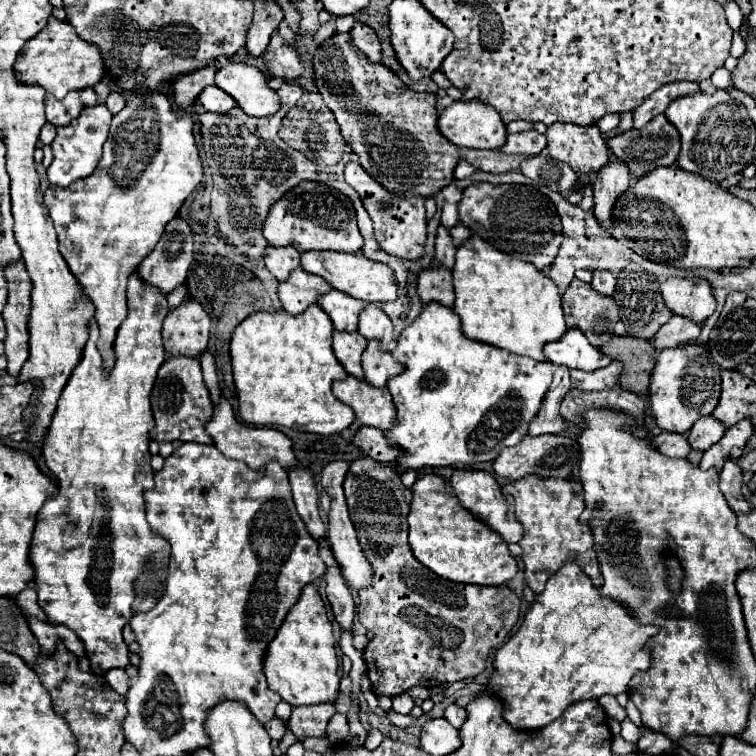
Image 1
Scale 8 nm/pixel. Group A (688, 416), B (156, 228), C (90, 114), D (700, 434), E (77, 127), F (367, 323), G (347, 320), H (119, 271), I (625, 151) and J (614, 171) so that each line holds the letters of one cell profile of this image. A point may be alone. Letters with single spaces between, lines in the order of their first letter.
A
B H
C E
D
F
G
I
J

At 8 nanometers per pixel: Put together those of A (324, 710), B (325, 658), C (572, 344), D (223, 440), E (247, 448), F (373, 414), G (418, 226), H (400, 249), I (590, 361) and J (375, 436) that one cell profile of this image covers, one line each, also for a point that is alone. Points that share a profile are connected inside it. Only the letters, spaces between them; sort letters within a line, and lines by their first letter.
A
B
C I
D E
F
G H
J

